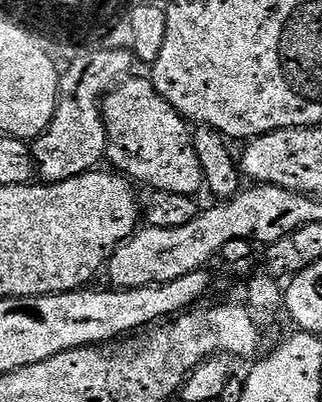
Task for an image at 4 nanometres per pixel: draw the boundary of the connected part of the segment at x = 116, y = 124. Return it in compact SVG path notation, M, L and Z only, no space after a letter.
M135 76L116 84L100 105L108 135L107 163L137 185L149 184L149 189L157 192L195 197L196 191L201 191L204 175L194 154L189 121L158 94L151 79Z

